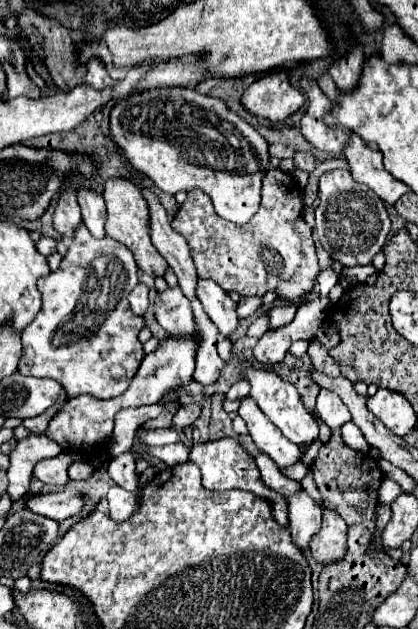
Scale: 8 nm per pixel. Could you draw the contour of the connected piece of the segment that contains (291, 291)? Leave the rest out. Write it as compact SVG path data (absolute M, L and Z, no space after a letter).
M280 169L266 171L260 209L242 227L220 219L202 191L190 191L172 221L172 229L186 239L198 277L212 279L224 291L236 291L238 295L262 297L268 291L274 291L278 299L292 303L304 299L312 291L320 267L312 229L302 217L302 191L294 183L296 181L290 173Z

